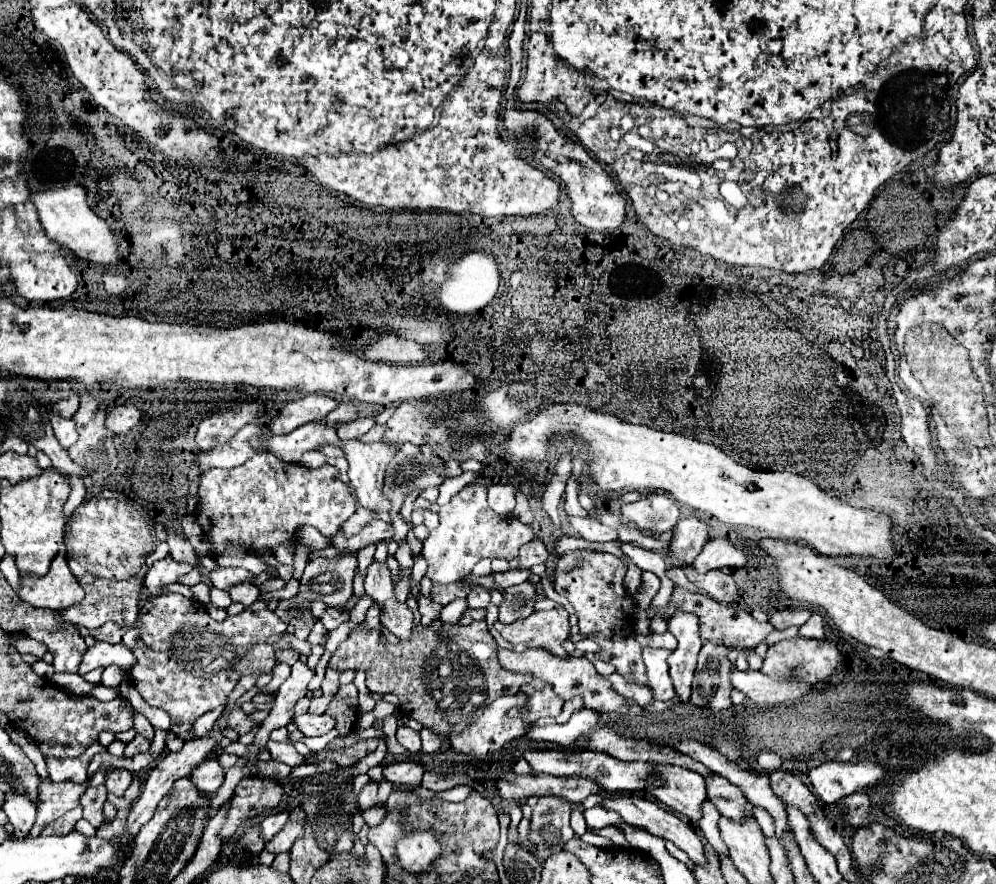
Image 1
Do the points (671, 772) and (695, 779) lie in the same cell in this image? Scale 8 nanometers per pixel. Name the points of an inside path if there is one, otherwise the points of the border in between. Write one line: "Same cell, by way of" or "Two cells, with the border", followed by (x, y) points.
Same cell, by way of (681, 777)

